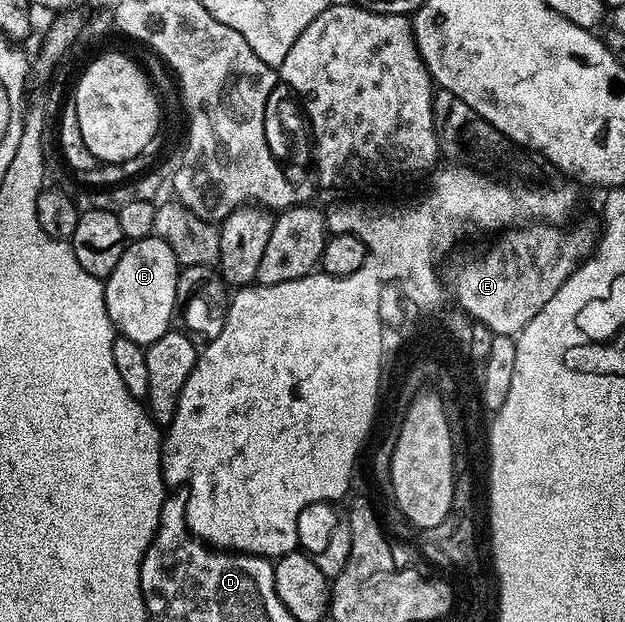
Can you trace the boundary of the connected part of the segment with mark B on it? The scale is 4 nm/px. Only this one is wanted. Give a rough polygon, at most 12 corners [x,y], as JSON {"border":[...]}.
{"border":[[151,235],[104,281],[115,330],[147,347],[171,328],[180,266]]}

